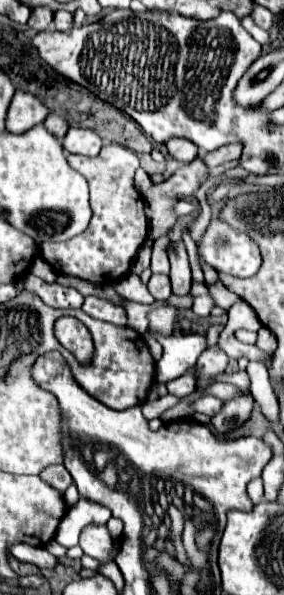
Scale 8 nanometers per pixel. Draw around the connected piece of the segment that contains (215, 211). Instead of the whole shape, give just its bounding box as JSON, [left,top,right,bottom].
[198,199,262,279]

